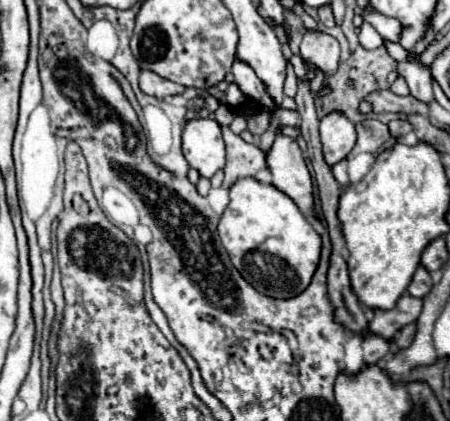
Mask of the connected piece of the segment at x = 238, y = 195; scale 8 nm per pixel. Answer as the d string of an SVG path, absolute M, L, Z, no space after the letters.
M253 177L235 181L229 189L229 199L219 221L219 237L233 267L263 295L275 299L299 295L309 285L319 263L319 233L285 193Z

